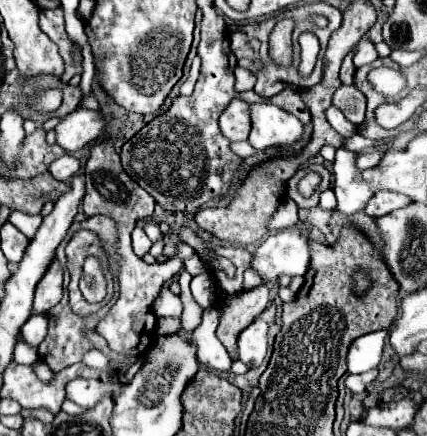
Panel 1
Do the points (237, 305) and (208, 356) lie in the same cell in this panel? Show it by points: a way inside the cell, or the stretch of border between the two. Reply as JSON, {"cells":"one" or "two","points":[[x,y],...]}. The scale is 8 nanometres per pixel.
{"cells":"two","points":[[216,303],[222,305],[222,317],[216,330],[216,336],[218,336],[219,341],[225,346],[233,360]]}

